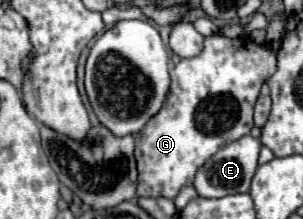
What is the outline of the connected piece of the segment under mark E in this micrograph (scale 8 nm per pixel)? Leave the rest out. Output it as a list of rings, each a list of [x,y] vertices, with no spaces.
[[[243,136],[227,146],[223,146],[215,156],[211,156],[195,174],[195,190],[203,198],[221,198],[225,194],[237,194],[237,192],[249,192],[251,178],[257,170],[257,158],[259,158],[261,142],[253,136]]]

